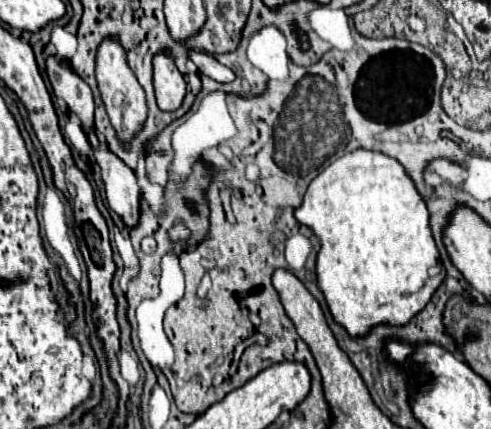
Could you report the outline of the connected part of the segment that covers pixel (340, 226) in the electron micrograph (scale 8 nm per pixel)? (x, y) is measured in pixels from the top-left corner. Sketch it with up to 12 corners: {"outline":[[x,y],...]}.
{"outline":[[356,149],[294,217],[350,337],[406,325],[446,277],[402,163]]}

